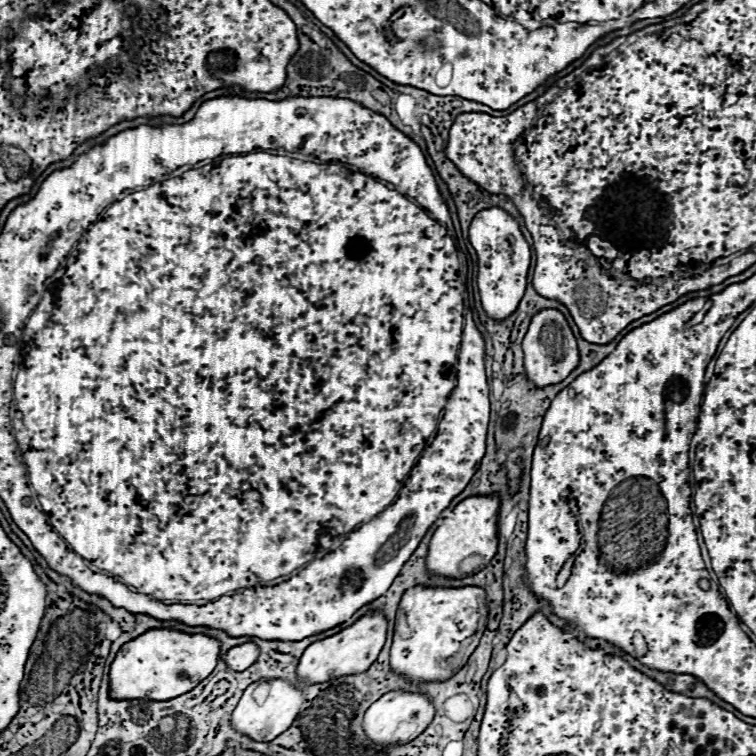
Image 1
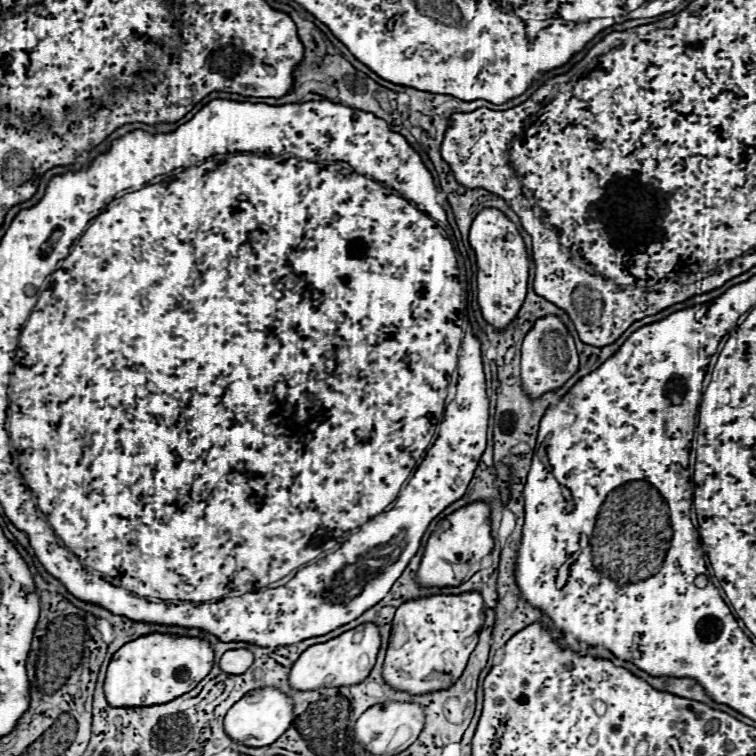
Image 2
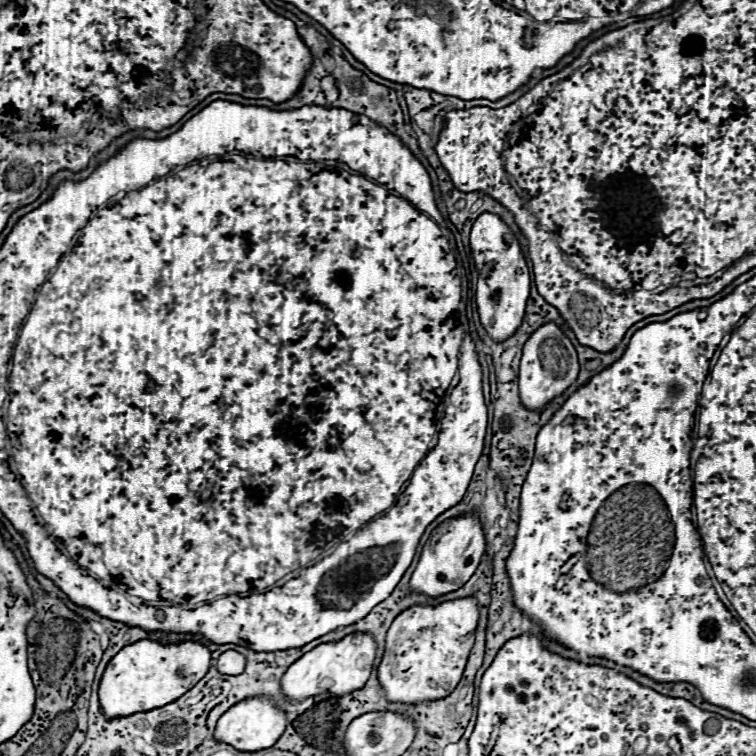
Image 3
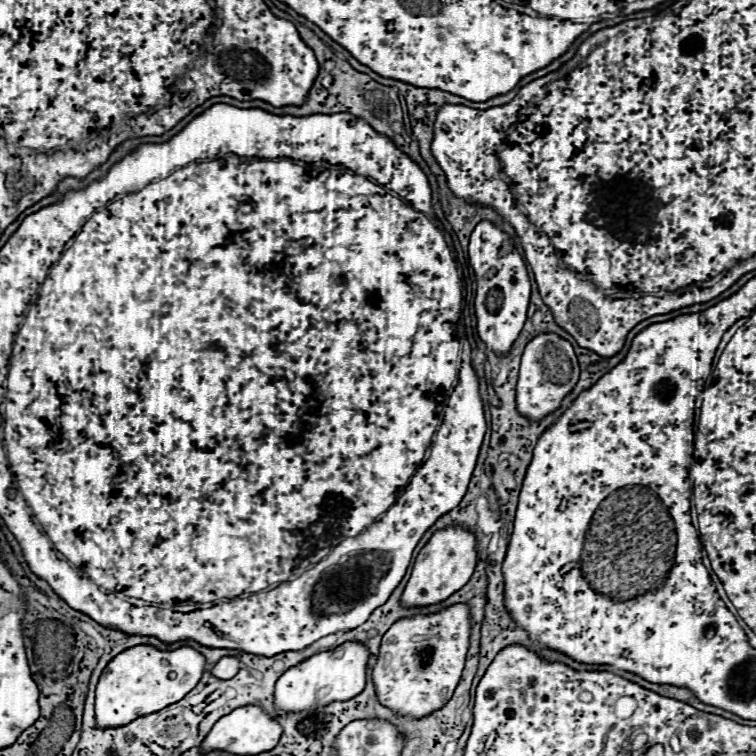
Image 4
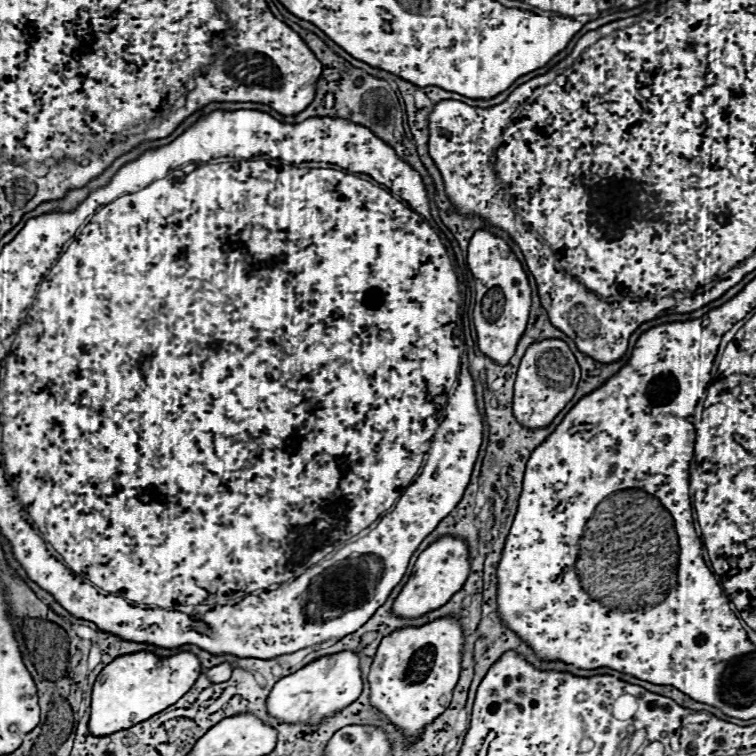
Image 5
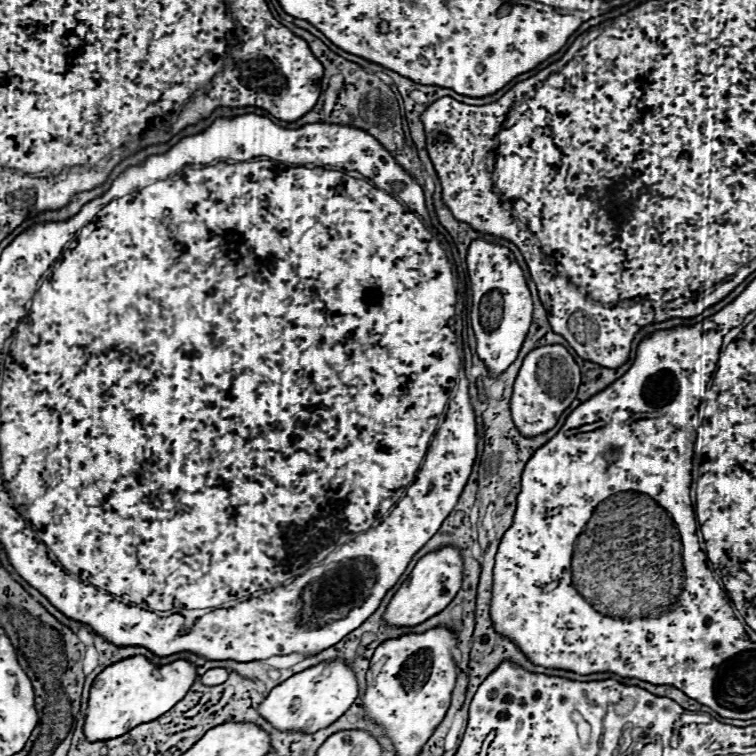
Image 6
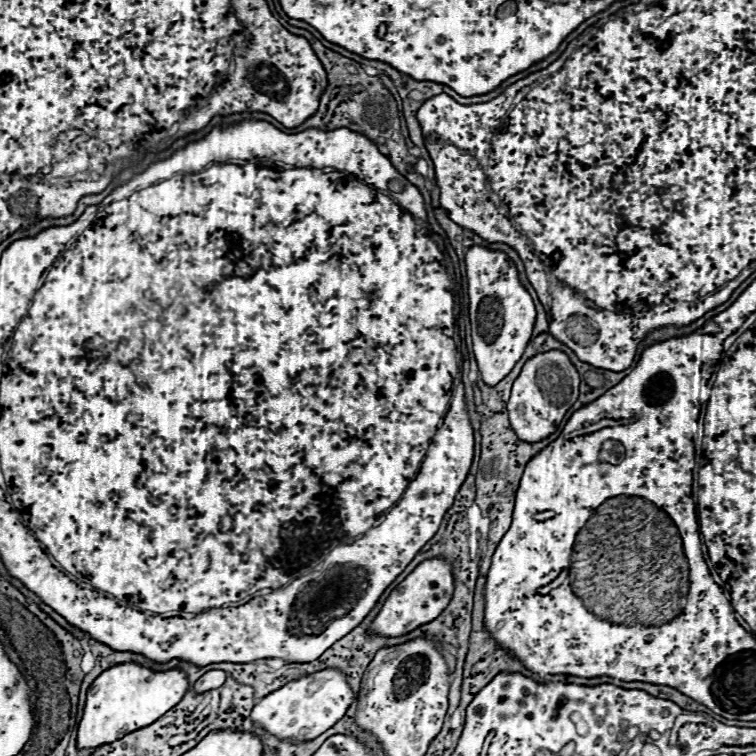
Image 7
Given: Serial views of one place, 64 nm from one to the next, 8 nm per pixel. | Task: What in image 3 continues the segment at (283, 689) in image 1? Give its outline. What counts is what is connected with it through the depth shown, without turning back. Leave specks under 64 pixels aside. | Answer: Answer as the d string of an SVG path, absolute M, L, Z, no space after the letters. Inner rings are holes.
M254 696L254 698L248 698L248 700L234 704L232 708L228 708L222 714L222 718L218 720L214 738L230 744L242 752L256 752L256 750L264 750L264 748L274 746L276 740L280 738L280 734L284 734L286 724L288 724L286 712L274 700L270 700L266 696Z

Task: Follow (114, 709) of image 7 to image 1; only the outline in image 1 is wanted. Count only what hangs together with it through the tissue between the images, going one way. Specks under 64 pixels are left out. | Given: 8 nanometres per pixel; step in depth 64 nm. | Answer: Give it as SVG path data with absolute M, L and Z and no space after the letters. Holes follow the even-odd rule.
M152 628L144 632L142 636L126 642L120 652L116 654L116 660L110 666L110 696L114 700L124 698L148 698L148 700L172 700L180 694L190 692L194 686L198 686L218 664L220 656L220 640L204 634L186 634L172 628Z

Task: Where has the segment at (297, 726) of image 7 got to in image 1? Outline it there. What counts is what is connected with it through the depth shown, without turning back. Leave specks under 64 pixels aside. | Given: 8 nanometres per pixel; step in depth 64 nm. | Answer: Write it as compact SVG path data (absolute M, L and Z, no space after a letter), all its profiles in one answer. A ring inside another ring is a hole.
M374 610L374 612L366 612L352 626L340 630L338 634L312 642L300 658L300 664L298 664L300 678L304 678L308 684L312 684L312 682L326 682L330 678L350 676L350 674L368 670L370 664L378 658L378 654L386 642L386 630L388 630L386 616L380 610Z

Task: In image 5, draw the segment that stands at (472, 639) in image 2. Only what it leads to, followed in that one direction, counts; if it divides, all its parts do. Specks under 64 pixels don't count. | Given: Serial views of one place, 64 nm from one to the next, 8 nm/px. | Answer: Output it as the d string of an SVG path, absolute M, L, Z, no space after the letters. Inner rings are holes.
M446 616L422 626L406 626L382 638L370 666L370 702L384 712L404 734L408 742L416 738L426 724L440 716L460 678L464 654L464 630L458 616Z

